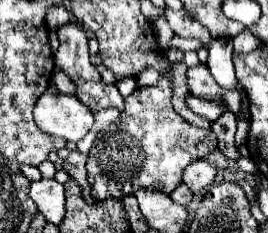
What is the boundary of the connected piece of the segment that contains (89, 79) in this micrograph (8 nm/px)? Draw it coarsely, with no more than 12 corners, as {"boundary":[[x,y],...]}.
{"boundary":[[60,27],[56,65],[76,83],[92,113],[124,109],[116,85],[106,85],[90,61],[88,35]]}

